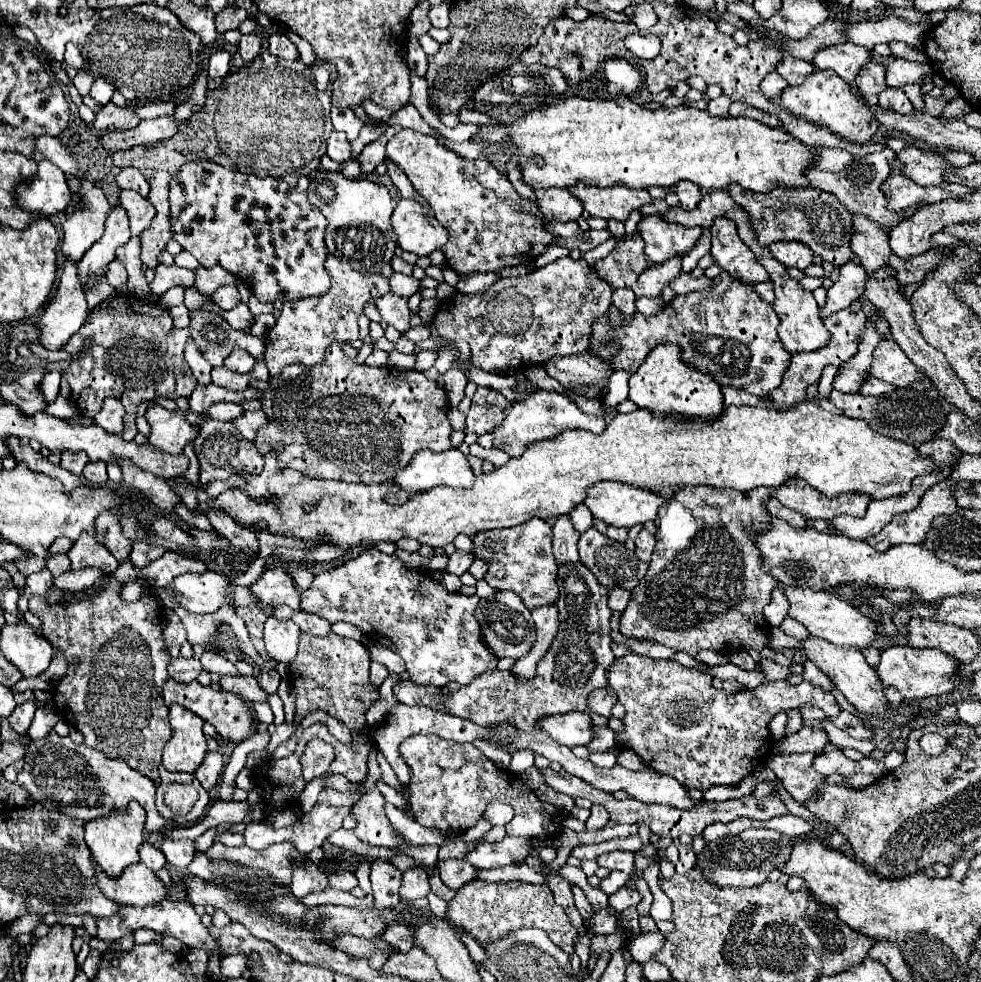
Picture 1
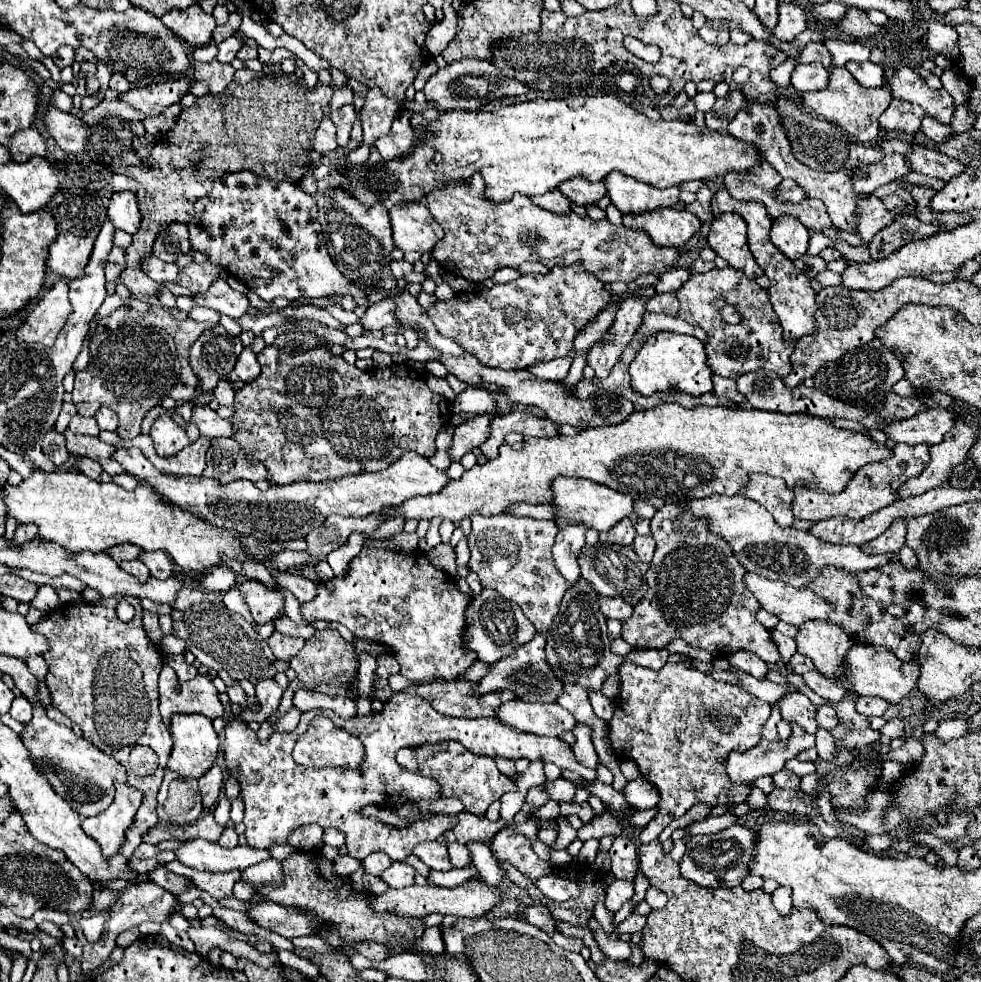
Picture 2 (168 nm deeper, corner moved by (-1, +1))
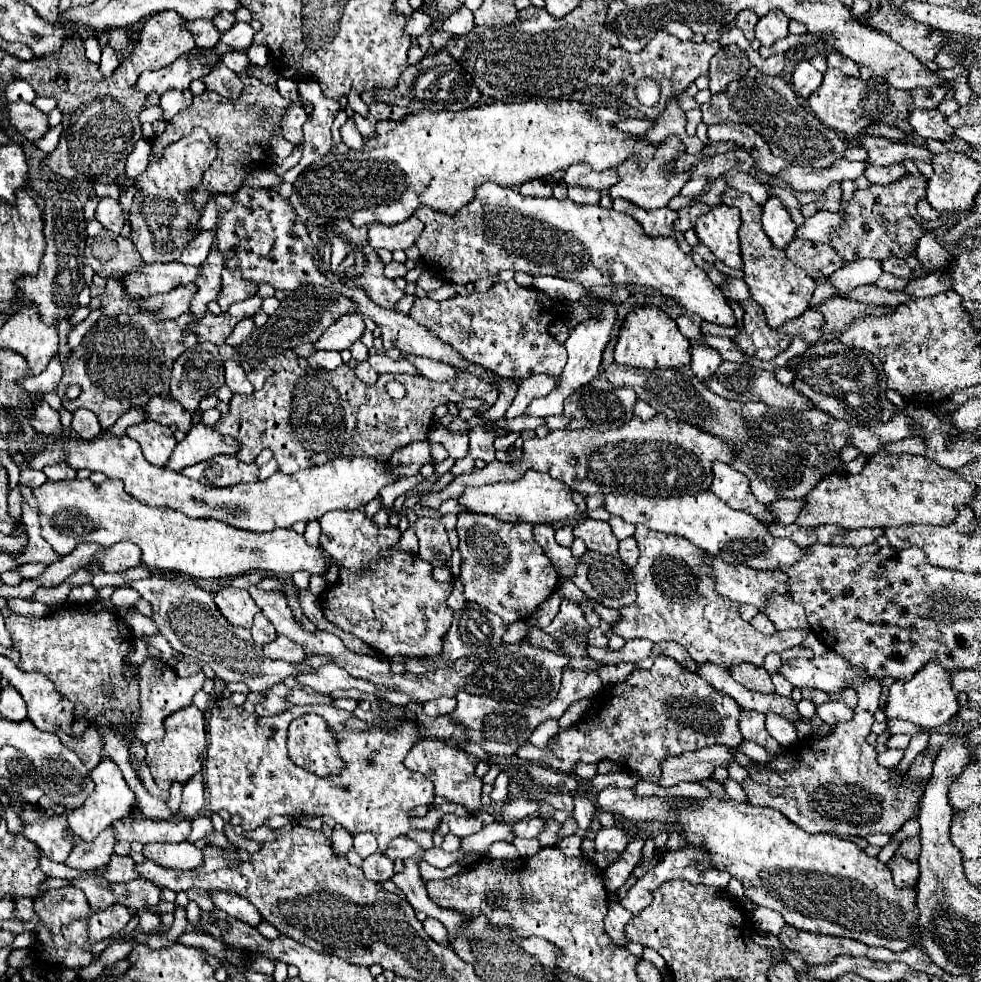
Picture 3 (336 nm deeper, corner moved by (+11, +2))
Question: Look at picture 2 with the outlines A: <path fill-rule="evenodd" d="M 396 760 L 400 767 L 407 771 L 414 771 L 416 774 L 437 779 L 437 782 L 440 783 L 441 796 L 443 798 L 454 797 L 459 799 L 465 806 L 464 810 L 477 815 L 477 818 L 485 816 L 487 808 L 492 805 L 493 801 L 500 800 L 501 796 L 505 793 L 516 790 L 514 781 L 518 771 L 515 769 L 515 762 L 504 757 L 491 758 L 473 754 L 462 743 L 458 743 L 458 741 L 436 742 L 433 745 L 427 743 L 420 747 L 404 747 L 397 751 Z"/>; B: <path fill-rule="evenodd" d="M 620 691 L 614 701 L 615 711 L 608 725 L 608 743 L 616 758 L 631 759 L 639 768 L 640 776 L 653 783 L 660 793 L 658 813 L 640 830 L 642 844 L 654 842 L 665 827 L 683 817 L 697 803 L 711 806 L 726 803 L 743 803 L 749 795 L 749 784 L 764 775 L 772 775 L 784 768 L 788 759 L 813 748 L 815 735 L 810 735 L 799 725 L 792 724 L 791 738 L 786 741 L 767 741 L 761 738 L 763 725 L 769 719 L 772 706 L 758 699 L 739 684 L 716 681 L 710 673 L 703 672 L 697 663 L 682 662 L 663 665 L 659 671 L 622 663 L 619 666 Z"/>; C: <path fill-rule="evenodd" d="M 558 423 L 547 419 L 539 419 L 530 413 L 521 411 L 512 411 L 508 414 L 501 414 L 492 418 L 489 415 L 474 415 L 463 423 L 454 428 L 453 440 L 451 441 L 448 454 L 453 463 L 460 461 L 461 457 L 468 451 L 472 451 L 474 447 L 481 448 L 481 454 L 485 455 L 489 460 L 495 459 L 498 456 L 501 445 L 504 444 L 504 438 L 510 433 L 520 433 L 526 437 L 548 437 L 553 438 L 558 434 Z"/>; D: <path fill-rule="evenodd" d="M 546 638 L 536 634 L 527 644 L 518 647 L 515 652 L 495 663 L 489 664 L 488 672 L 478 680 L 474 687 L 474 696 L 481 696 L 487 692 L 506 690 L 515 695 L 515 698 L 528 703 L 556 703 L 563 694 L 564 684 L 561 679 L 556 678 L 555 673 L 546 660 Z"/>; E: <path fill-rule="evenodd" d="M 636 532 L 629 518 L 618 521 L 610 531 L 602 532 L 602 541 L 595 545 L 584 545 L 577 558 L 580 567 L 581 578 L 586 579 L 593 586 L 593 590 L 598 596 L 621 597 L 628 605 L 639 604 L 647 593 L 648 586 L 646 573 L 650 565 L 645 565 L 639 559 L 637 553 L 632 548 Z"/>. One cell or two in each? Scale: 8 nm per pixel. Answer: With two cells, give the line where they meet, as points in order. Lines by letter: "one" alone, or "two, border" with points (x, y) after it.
A: two, border (494, 758), (496, 766), (513, 782)
B: two, border (761, 738), (751, 748), (733, 750), (724, 760), (725, 774), (733, 782), (748, 784)
C: two, border (492, 418), (489, 421), (487, 438), (480, 446)
D: one
E: two, border (602, 541), (617, 544), (631, 546)

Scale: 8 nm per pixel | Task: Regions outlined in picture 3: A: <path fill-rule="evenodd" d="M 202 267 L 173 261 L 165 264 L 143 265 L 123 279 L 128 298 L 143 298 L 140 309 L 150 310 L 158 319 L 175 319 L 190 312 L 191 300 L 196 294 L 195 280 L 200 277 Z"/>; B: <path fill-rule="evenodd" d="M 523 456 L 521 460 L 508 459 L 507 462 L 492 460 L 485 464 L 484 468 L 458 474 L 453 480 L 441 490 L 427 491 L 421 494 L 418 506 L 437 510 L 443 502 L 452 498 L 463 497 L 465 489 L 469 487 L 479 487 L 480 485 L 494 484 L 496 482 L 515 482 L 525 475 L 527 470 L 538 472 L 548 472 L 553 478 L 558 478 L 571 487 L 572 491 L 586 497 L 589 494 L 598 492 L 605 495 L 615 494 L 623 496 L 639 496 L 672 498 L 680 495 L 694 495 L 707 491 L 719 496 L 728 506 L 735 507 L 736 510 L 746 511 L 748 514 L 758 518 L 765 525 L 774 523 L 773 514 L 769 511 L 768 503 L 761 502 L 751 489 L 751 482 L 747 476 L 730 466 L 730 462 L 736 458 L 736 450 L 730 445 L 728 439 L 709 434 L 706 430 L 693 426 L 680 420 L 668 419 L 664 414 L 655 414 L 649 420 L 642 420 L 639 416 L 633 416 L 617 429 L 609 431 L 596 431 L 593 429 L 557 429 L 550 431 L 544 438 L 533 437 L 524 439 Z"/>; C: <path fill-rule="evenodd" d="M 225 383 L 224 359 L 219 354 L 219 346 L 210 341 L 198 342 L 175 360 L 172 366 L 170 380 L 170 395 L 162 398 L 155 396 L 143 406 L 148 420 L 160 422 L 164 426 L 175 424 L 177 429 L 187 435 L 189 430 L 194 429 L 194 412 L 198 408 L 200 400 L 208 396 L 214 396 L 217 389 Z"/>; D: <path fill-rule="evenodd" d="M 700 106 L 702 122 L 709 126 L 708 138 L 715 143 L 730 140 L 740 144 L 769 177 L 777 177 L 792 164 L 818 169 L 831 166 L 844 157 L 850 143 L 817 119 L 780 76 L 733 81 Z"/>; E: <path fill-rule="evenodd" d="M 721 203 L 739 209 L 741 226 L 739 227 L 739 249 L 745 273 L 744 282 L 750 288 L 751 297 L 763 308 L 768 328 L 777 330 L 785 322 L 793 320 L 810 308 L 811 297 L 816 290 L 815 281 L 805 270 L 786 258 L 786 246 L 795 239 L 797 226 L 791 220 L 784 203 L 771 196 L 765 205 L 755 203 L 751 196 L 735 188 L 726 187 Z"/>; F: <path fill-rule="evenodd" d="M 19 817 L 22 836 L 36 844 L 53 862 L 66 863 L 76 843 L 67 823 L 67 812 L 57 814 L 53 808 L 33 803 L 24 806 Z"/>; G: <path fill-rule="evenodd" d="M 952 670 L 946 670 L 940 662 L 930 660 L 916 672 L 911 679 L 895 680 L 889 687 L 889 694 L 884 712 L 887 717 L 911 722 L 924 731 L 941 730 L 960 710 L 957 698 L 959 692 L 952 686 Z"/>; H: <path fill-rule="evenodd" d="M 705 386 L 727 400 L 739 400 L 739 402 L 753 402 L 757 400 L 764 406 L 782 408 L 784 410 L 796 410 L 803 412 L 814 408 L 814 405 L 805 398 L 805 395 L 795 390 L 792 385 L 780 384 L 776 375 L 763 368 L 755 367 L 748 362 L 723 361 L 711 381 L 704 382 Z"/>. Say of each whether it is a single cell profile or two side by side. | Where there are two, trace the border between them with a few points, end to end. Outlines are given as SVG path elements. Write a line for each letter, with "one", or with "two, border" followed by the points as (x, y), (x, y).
A: two, border (193, 283), (189, 282), (176, 286), (169, 291), (155, 293), (143, 298)
B: two, border (729, 464), (717, 460), (711, 466), (712, 481), (710, 483), (710, 490)
C: two, border (168, 397), (174, 399), (185, 409), (193, 413)
D: two, border (709, 127), (721, 122), (745, 123), (762, 138), (776, 156), (782, 157), (790, 164)
E: two, border (762, 207), (759, 221), (763, 233), (775, 248), (783, 250)
F: one
G: one
H: one

